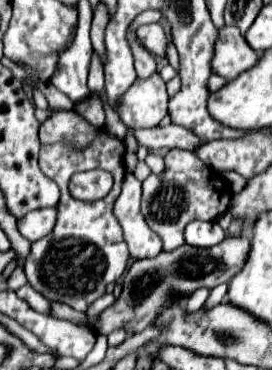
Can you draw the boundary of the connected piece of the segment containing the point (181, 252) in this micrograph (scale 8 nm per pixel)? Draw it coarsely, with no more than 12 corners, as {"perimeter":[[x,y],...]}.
{"perimeter":[[248,238],[184,244],[136,260],[94,322],[62,302],[50,316],[108,336],[136,334],[172,298],[230,282]]}

